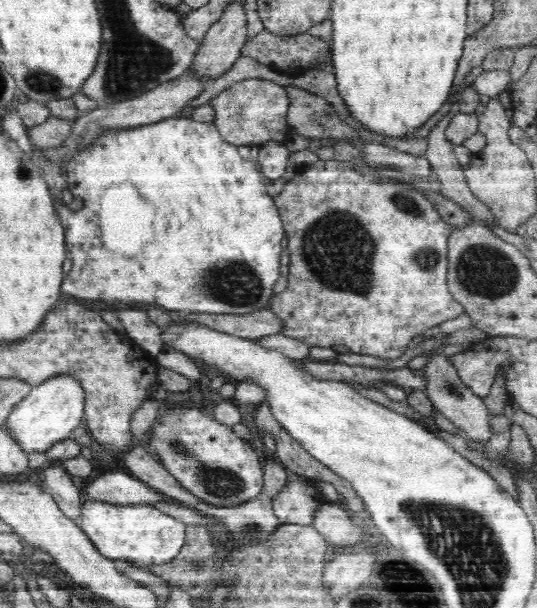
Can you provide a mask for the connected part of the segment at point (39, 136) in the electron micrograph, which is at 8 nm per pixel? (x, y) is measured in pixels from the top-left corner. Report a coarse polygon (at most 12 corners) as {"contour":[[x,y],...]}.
{"contour":[[51,116],[28,130],[40,149],[68,140],[73,121]]}

